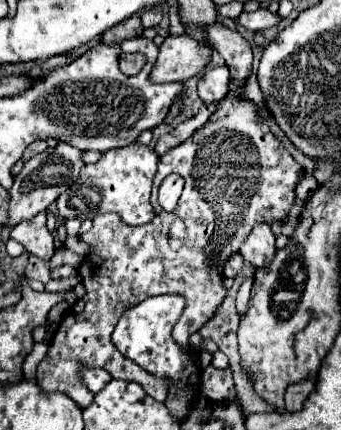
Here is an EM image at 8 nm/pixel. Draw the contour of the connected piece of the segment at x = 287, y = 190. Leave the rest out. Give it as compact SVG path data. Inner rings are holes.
M219 21L213 27L207 27L205 35L209 35L209 45L219 51L219 55L225 59L225 65L229 67L231 81L229 81L227 95L223 97L223 101L219 101L217 111L209 117L209 121L201 129L197 129L185 143L181 143L179 147L173 147L169 153L159 157L159 167L155 173L153 195L151 195L151 203L153 203L153 211L155 211L153 223L145 223L141 227L129 227L127 223L123 223L123 219L119 215L113 215L113 213L97 215L97 219L93 219L91 229L81 235L81 239L93 247L93 251L87 255L89 259L85 257L85 261L79 267L85 295L69 307L67 315L59 323L57 333L51 339L45 359L37 367L37 383L41 385L41 389L61 391L61 393L65 391L83 409L93 403L95 395L89 393L89 389L81 383L81 367L101 367L101 369L109 371L109 375L115 379L139 383L145 389L145 393L151 395L155 401L165 401L169 383L165 379L155 379L151 373L143 371L137 363L125 359L113 347L111 333L113 333L119 317L129 307L145 301L147 297L173 295L173 293L183 295L185 309L183 309L179 321L175 323L173 337L177 337L177 343L181 343L183 347L189 347L189 335L199 331L213 317L215 309L219 307L219 303L223 301L223 297L227 293L227 289L221 285L223 265L225 265L227 257L231 253L239 251L241 243L245 241L245 237L257 223L273 225L273 223L281 223L287 217L289 209L293 207L293 199L295 199L295 183L305 173L303 167L281 145L281 141L271 133L269 125L259 117L255 105L249 99L241 97L241 89L243 89L245 81L249 79L251 65L253 65L251 45L235 29L229 29L229 27L221 25ZM169 173L179 173L185 179L185 187L177 201L175 211L165 213L157 205L157 189Z

